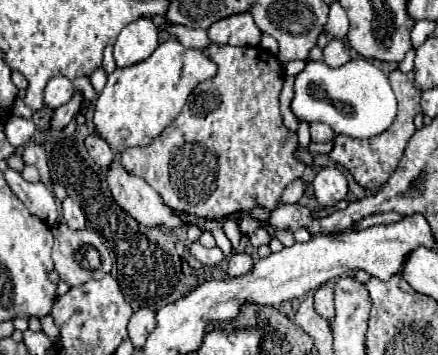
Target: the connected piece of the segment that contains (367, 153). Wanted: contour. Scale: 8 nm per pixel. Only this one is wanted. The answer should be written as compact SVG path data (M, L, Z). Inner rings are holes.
M398 69L392 71L390 73L390 85L392 85L396 99L398 99L398 115L396 115L394 123L390 125L390 129L386 129L384 133L380 133L376 137L368 137L368 139L354 139L348 135L336 135L334 149L330 153L330 159L344 165L352 173L356 183L360 187L368 189L370 193L376 193L378 187L382 187L388 181L388 177L392 175L392 171L396 169L408 139L416 131L414 115L420 113L420 91L414 89L414 71L410 71L410 73L402 73Z

